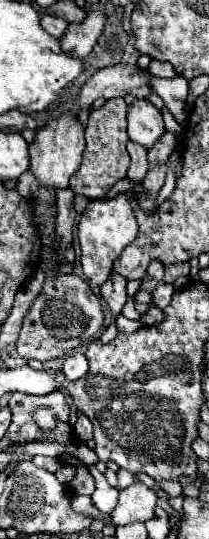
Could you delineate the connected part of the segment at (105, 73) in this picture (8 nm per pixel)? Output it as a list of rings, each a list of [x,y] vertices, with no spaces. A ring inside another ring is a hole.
[[[112,65],[96,71],[80,89],[78,103],[80,109],[90,109],[96,99],[114,99],[124,95],[136,95],[138,99],[146,97],[148,75],[138,73],[134,65]]]

